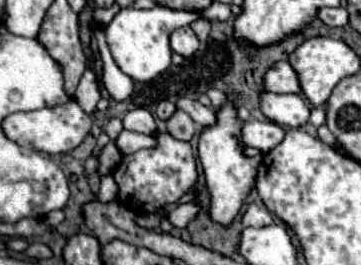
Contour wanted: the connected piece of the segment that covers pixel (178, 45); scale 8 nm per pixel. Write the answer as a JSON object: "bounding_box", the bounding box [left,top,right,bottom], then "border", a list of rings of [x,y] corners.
{"bounding_box":[170,27,198,57],"border":[[[178,27],[170,35],[170,47],[182,57],[190,57],[198,49],[198,37],[190,27]]]}

